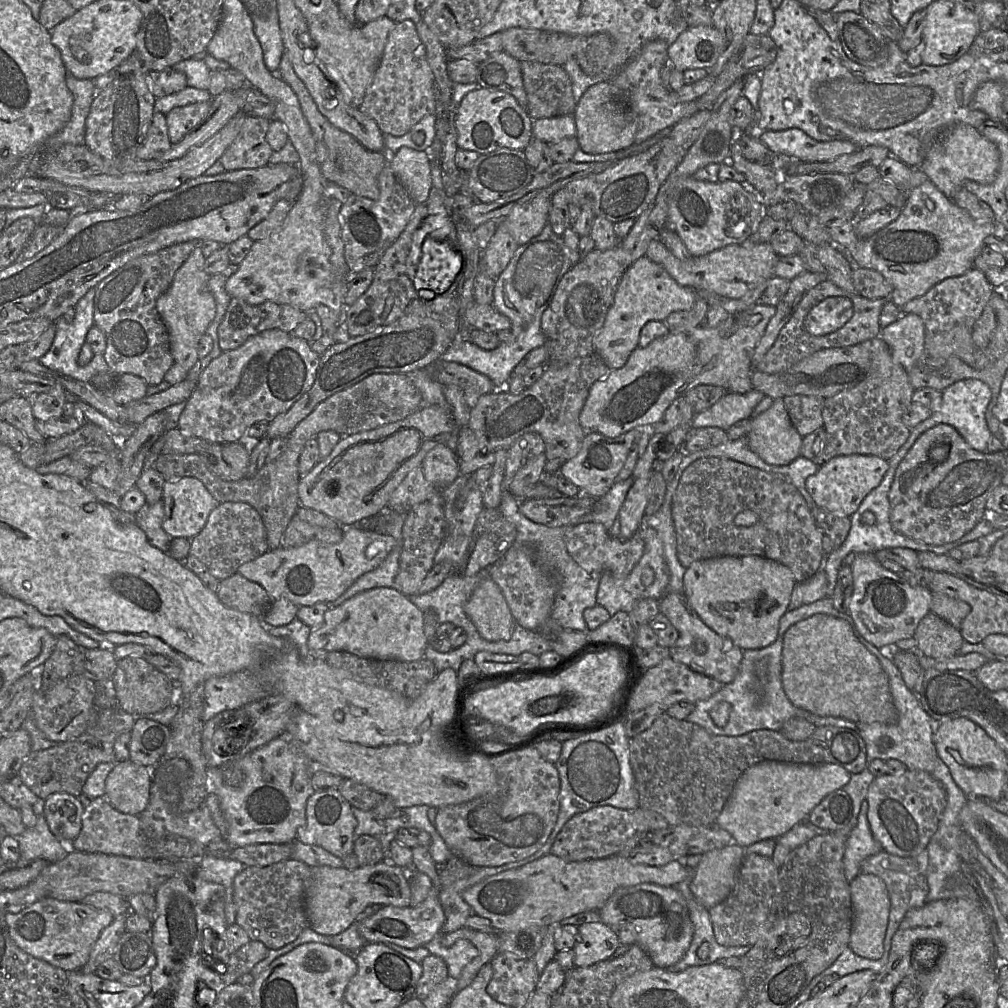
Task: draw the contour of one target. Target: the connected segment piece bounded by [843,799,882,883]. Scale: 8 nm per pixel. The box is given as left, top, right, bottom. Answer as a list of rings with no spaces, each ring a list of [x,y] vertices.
[[[865,799],[861,804],[857,823],[848,835],[843,857],[845,877],[850,883],[861,873],[860,866],[863,860],[882,850],[881,844],[871,833],[867,814],[868,801]]]

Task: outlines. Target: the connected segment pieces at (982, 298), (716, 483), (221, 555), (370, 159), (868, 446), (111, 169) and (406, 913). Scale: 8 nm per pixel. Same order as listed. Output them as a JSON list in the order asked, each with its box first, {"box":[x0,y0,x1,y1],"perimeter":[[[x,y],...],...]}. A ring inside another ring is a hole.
[{"box":[901,267,995,333],"perimeter":[[[972,267],[965,274],[947,278],[933,286],[924,295],[907,302],[901,308],[901,314],[913,313],[921,317],[926,333],[945,331],[957,324],[973,326],[995,291],[987,281],[984,272]]]},{"box":[672,457,824,583],"perimeter":[[[709,457],[701,458],[689,465],[682,474],[681,480],[677,487],[677,490],[673,497],[672,505],[672,518],[674,522],[674,527],[677,535],[677,555],[681,564],[688,568],[694,561],[722,557],[722,556],[747,556],[747,555],[757,555],[763,556],[777,562],[780,562],[787,566],[793,573],[797,583],[801,583],[810,577],[812,577],[819,569],[820,562],[824,556],[824,550],[822,547],[822,537],[824,533],[817,526],[812,511],[806,504],[804,497],[798,491],[798,489],[783,476],[769,473],[761,470],[757,467],[752,467],[744,463],[734,461],[727,458]],[[744,510],[752,510],[757,515],[757,521],[752,526],[737,526],[734,523],[735,516]]]},{"box":[189,502,269,581],"perimeter":[[[244,502],[219,503],[210,513],[203,530],[191,539],[189,555],[200,560],[220,581],[238,568],[269,551],[266,529],[258,512]]]},{"box":[279,52,388,200],"perimeter":[[[284,52],[279,69],[279,77],[291,86],[298,97],[301,110],[308,121],[313,136],[316,139],[318,164],[324,178],[348,193],[371,200],[377,200],[380,195],[378,176],[388,165],[384,152],[373,152],[363,147],[354,137],[334,127],[318,110],[304,82],[295,73],[292,63]]]},{"box":[813,338,915,466],"perimeter":[[[882,338],[869,339],[861,342],[861,345],[870,355],[869,373],[856,386],[825,398],[822,417],[826,442],[822,451],[813,459],[818,466],[825,464],[833,457],[851,454],[874,455],[888,461],[910,435],[911,429],[902,421],[904,412],[913,402],[912,395],[915,390],[909,381],[907,371],[893,360],[889,346]]]},{"box":[40,113,245,196],"perimeter":[[[237,113],[229,122],[205,143],[191,149],[180,159],[161,162],[158,160],[134,160],[122,168],[117,168],[109,161],[92,152],[87,146],[64,144],[50,160],[41,166],[40,177],[58,181],[64,185],[79,187],[91,192],[111,193],[122,196],[125,194],[154,195],[174,190],[205,171],[220,159],[226,149],[239,134],[244,123],[245,114]]]},{"box":[357,886,445,949],"perimeter":[[[433,886],[427,898],[416,907],[383,906],[375,914],[357,919],[360,935],[367,943],[394,944],[403,948],[414,949],[425,946],[437,934],[442,932],[445,914],[439,901],[440,888]]]}]

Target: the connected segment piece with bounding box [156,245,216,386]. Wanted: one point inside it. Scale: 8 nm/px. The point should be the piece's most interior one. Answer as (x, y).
(187, 308)

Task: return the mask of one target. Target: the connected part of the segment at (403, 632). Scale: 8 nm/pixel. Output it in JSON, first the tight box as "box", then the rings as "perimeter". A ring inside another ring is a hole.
{"box":[307,587,428,662],"perimeter":[[[392,587],[366,590],[336,608],[329,608],[322,624],[311,630],[307,642],[310,650],[346,651],[366,658],[405,662],[425,657],[428,644],[423,612]]]}

